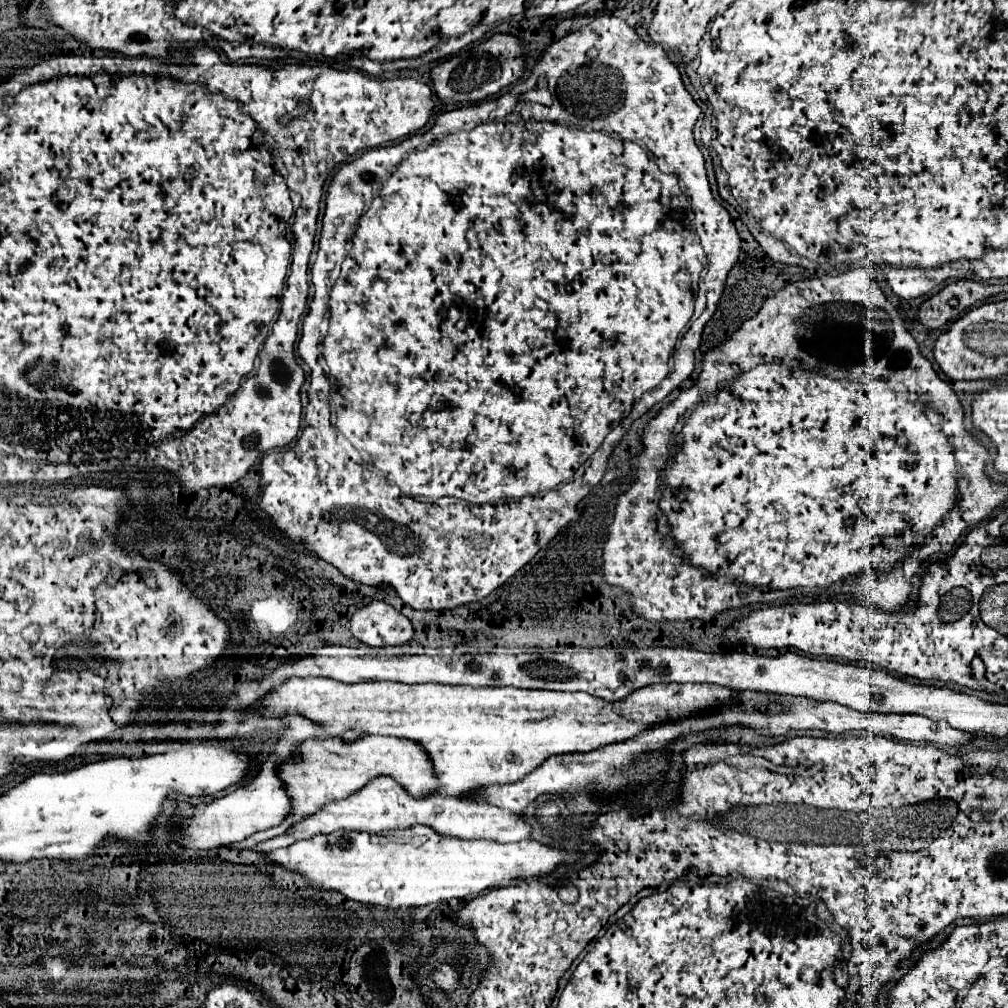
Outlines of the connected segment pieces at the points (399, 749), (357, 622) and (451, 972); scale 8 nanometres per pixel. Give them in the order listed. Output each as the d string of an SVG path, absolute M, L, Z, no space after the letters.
M367 735L365 739L357 739L349 745L341 743L341 739L307 739L301 745L303 759L301 761L289 761L281 767L281 775L287 783L289 795L293 797L293 813L277 827L253 833L241 843L231 843L229 847L237 849L249 849L255 847L255 843L273 839L283 835L287 827L293 827L299 823L299 819L307 819L307 815L313 815L323 807L323 803L331 803L331 799L345 799L345 795L353 795L359 791L359 787L365 787L371 779L379 775L387 775L391 779L397 779L397 783L413 797L423 799L423 795L433 795L439 789L439 779L433 775L431 757L425 753L421 743L415 743L411 739L399 739L391 735Z
M371 601L359 609L351 617L351 633L371 647L405 645L415 635L411 621L385 601Z
M443 963L435 973L433 973L433 981L449 995L457 985L459 985L459 969L449 965L449 963Z

